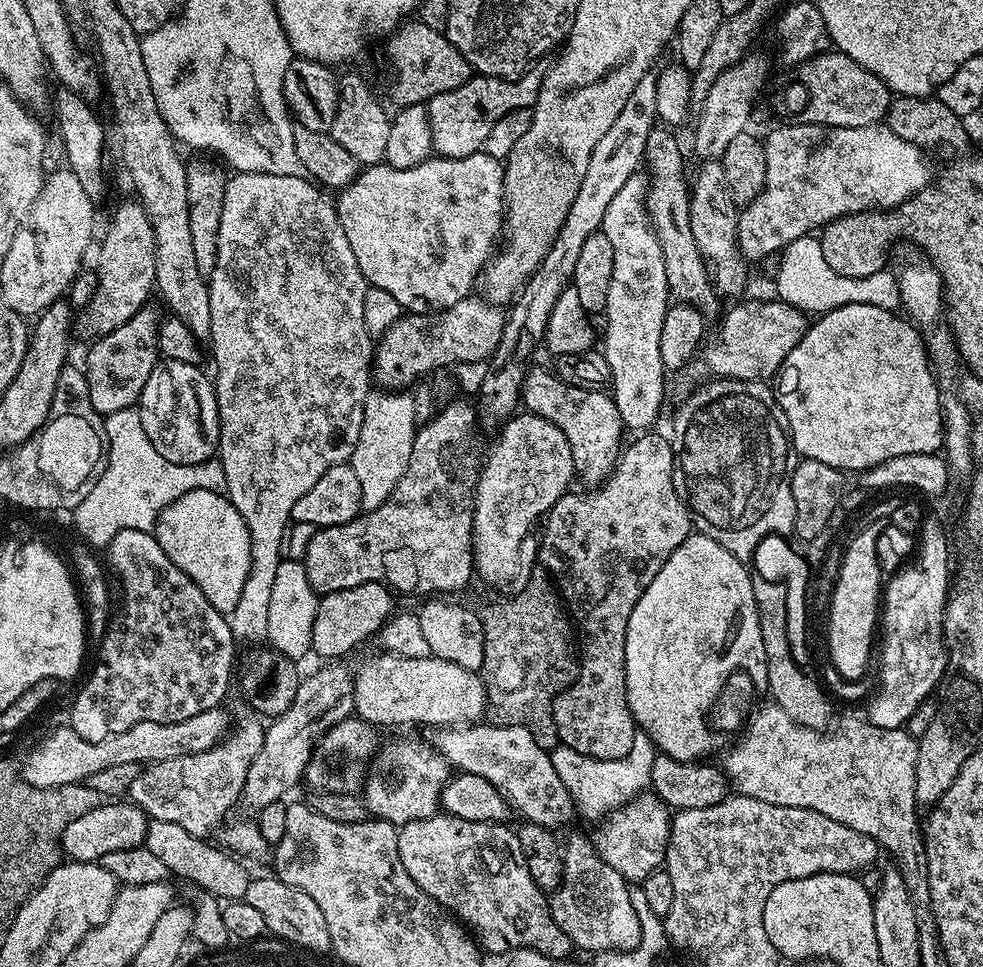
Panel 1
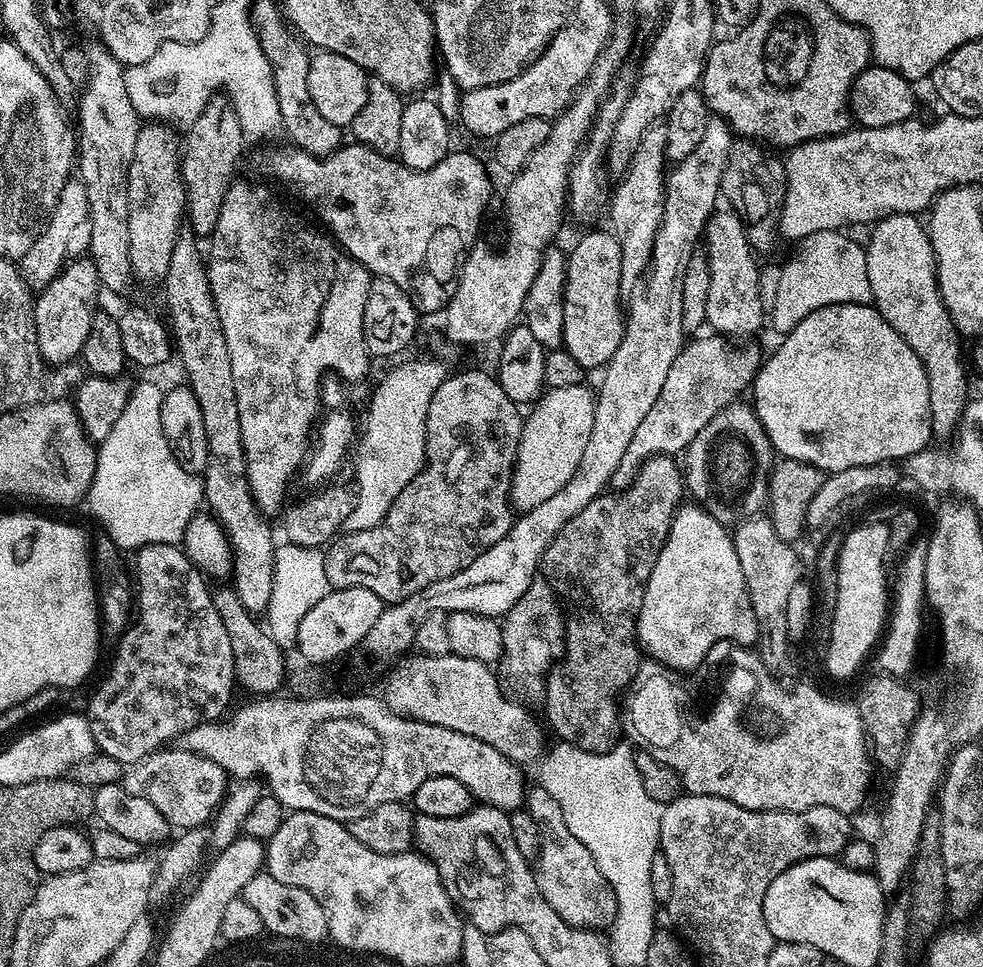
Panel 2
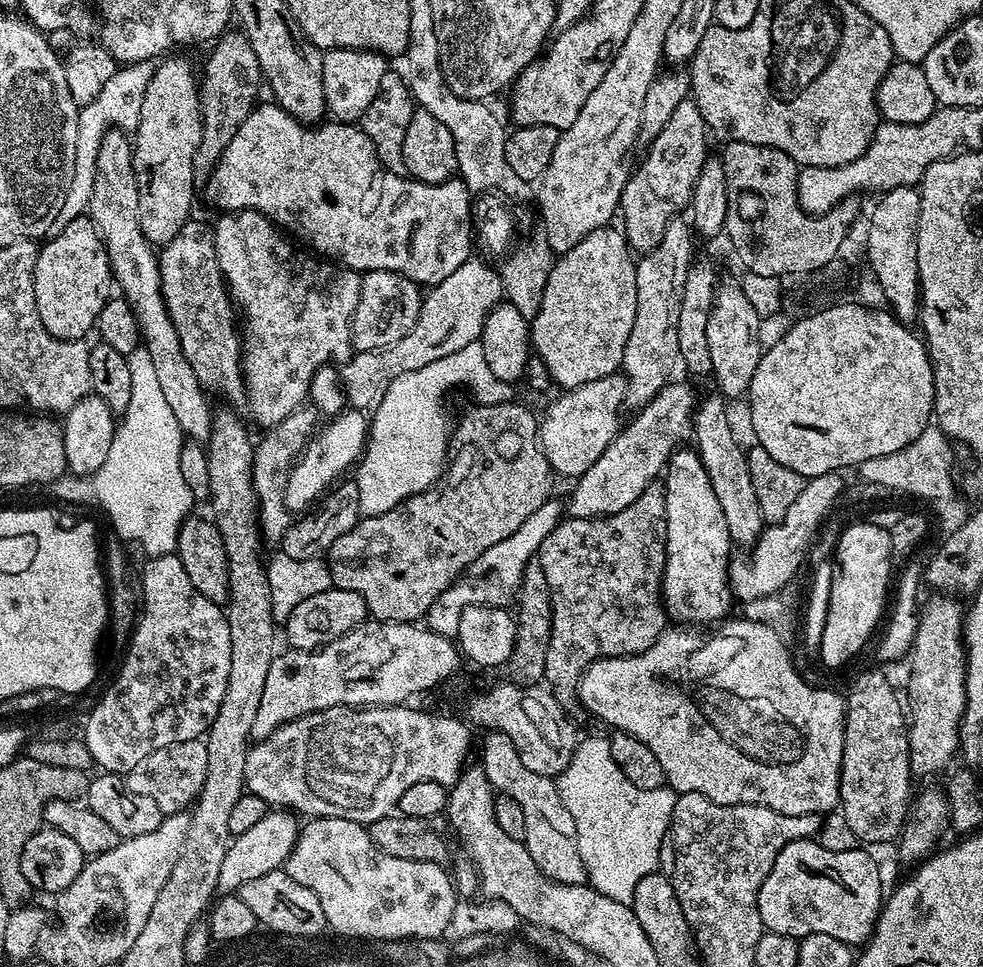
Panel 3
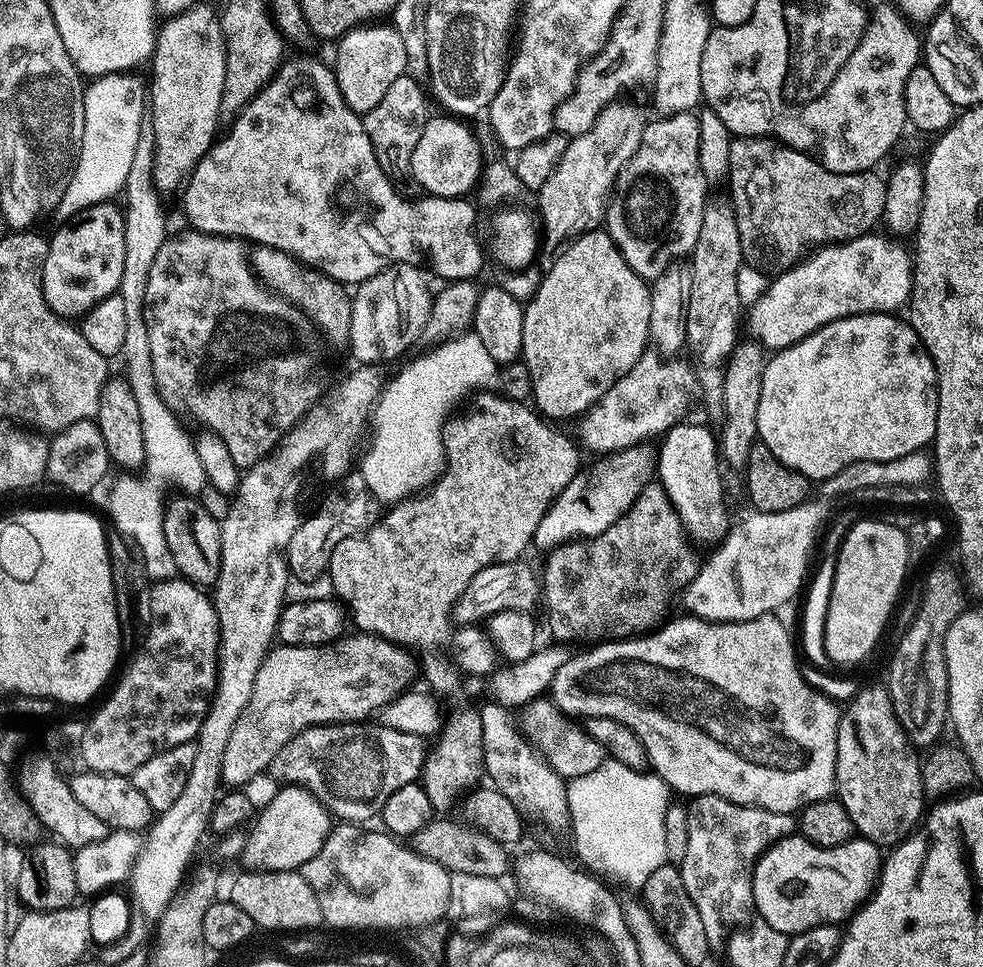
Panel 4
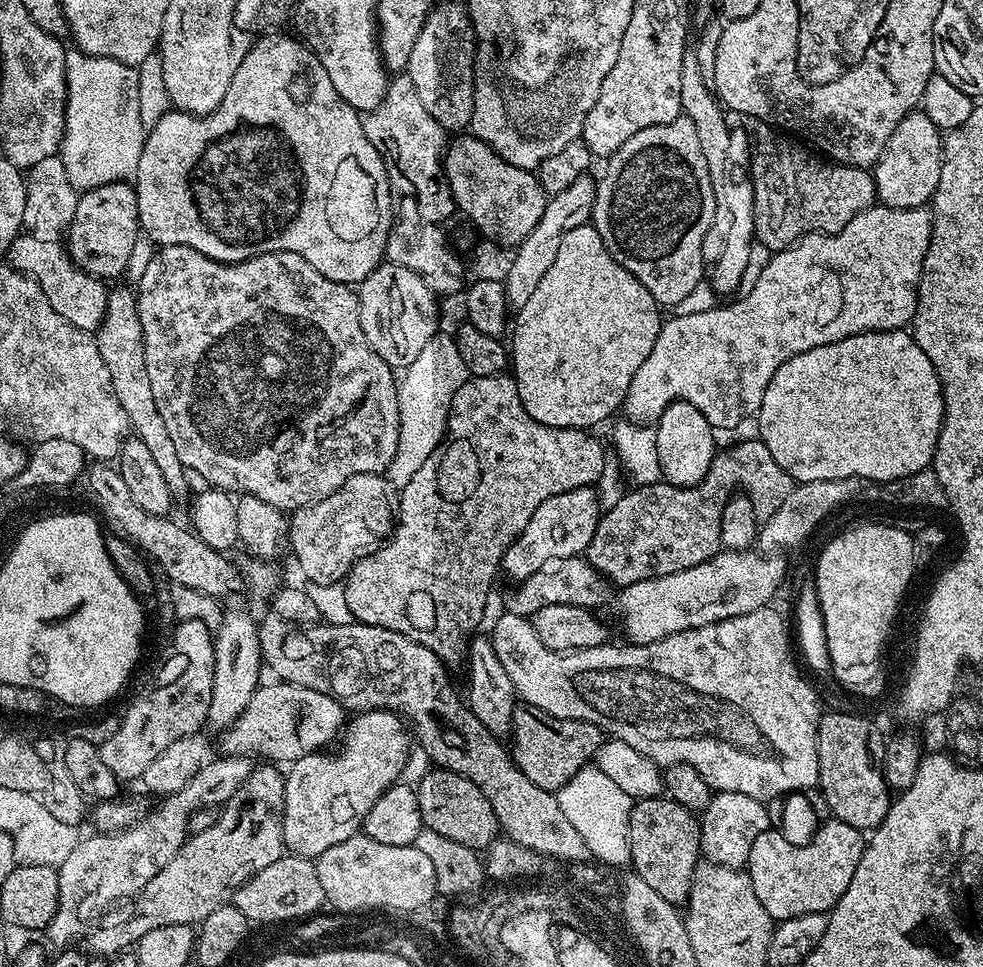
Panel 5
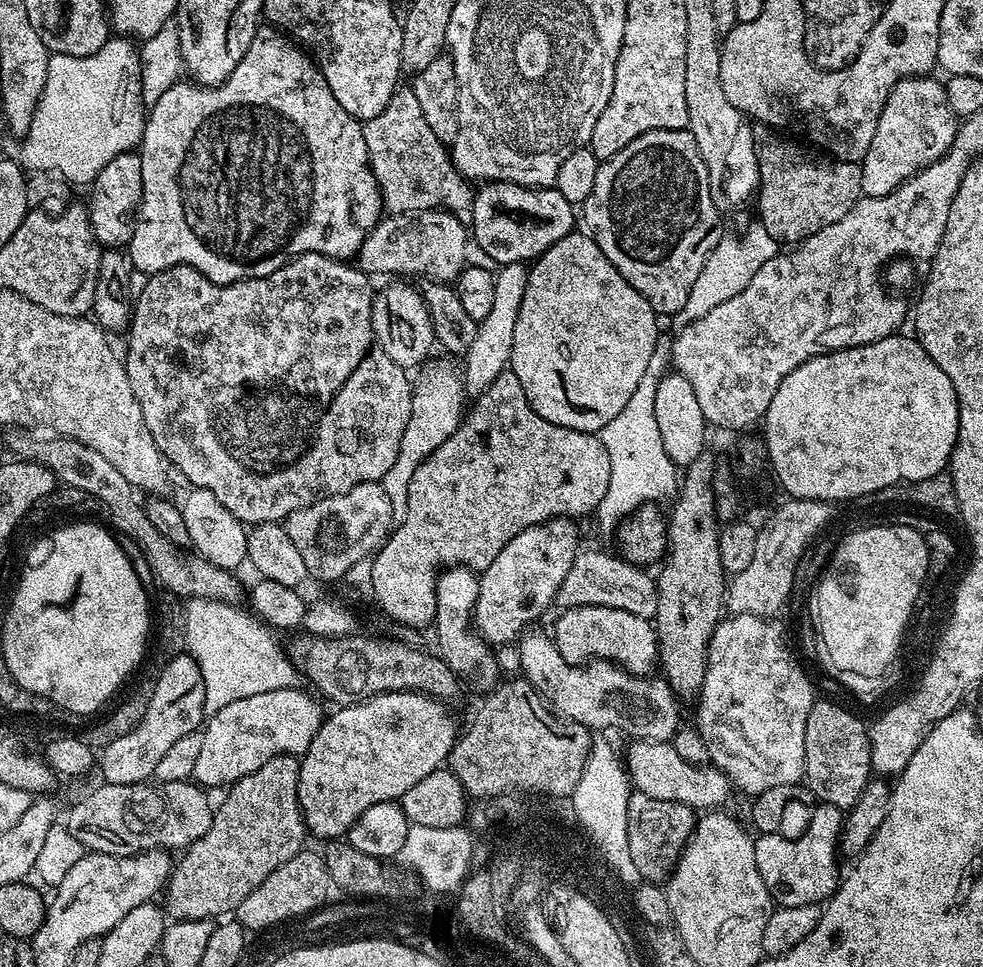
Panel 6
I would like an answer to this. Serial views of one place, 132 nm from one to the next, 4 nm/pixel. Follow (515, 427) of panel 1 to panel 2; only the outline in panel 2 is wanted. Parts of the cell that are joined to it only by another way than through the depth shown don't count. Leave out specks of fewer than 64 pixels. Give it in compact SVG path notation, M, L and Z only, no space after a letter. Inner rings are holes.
M579 384L548 388L535 401L532 413L525 415L520 429L520 440L516 444L514 467L512 468L512 490L510 503L521 513L529 512L538 502L546 502L558 494L566 482L578 470L582 452L596 421L596 399L593 389Z

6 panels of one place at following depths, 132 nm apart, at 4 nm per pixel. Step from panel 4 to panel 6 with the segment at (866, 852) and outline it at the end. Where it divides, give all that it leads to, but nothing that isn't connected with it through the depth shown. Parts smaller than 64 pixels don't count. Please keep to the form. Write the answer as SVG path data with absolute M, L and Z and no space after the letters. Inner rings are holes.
M820 804L811 813L808 828L798 839L791 840L790 838L781 836L779 832L766 834L765 836L757 835L755 837L754 858L758 862L758 874L762 874L762 882L766 882L766 890L779 907L820 904L827 901L832 893L836 891L838 887L838 876L836 880L836 856L838 857L841 827L841 809L829 804Z

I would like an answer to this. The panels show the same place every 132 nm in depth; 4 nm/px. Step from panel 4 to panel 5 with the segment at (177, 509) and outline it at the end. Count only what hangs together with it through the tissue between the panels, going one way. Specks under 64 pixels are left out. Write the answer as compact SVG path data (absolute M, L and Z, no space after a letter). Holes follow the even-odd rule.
M116 286L108 288L106 314L94 333L98 354L102 354L102 362L110 374L112 393L114 398L118 398L131 431L142 442L146 442L154 462L158 462L158 470L162 470L162 478L166 480L169 491L173 497L180 498L190 492L190 476L174 451L170 434L166 434L166 426L162 423L162 414L158 414L158 406L154 406L154 390L150 387L150 374L146 374L146 354L142 342L142 322L138 322L136 294L131 287L114 287Z

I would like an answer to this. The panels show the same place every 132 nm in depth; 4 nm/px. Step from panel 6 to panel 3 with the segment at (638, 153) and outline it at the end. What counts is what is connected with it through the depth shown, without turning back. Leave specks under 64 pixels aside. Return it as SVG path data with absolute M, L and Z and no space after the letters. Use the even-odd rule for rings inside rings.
M695 100L678 102L678 110L670 114L670 122L662 126L662 134L647 145L644 161L635 165L622 190L618 209L619 219L624 219L622 231L628 239L628 247L636 254L647 254L656 249L666 234L666 226L689 207L695 182L703 164L710 156L710 133Z

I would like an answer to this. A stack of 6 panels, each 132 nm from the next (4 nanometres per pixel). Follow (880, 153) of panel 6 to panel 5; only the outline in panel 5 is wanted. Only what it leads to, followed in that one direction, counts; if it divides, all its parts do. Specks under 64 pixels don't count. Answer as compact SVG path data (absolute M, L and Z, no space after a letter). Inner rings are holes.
M923 110L910 113L890 134L886 150L874 165L876 199L885 208L923 208L938 190L938 178L942 174L944 145L942 132L926 118Z

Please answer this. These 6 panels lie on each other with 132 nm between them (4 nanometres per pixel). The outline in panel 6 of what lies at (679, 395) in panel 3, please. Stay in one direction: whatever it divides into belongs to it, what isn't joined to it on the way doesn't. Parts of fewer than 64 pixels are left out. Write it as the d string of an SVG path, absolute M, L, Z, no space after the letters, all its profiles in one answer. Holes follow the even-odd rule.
M557 518L545 520L543 524L532 524L522 530L506 546L502 546L502 554L490 562L488 568L483 569L480 576L480 593L476 599L474 613L474 628L489 645L508 644L517 639L529 627L531 620L536 620L543 614L544 608L552 608L558 590L570 570L572 561L576 559L578 545L576 545L576 528L571 519Z

